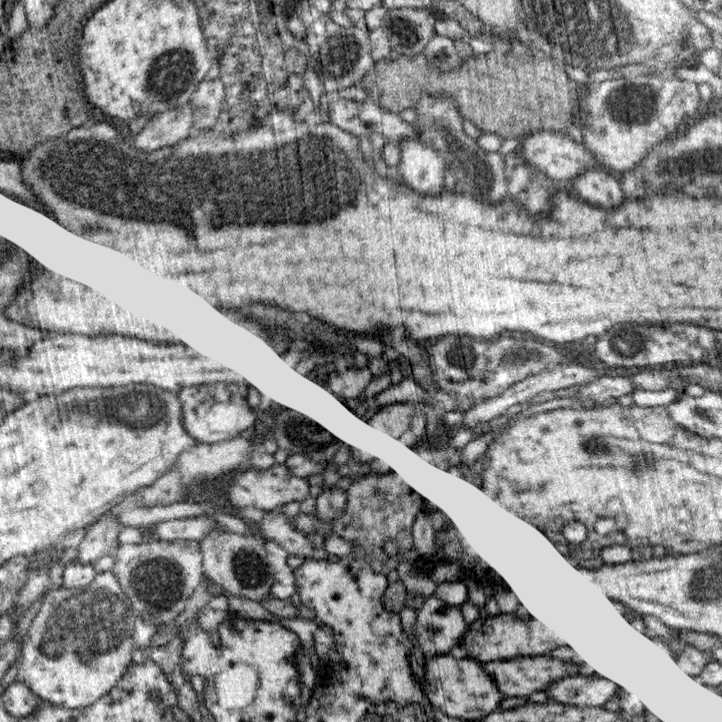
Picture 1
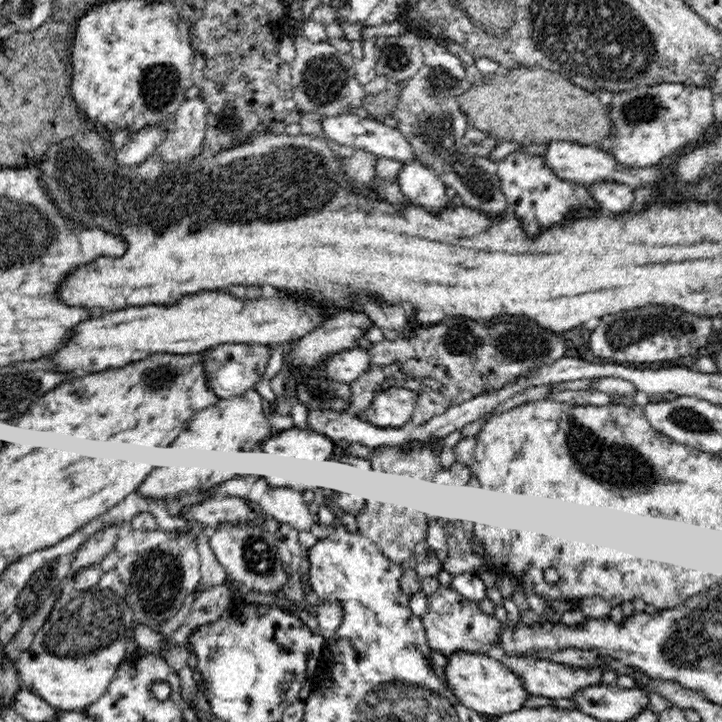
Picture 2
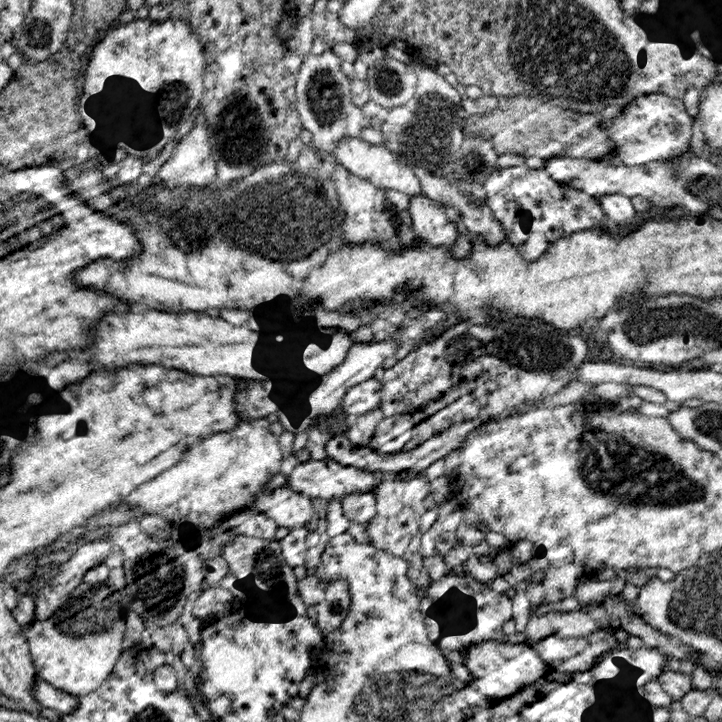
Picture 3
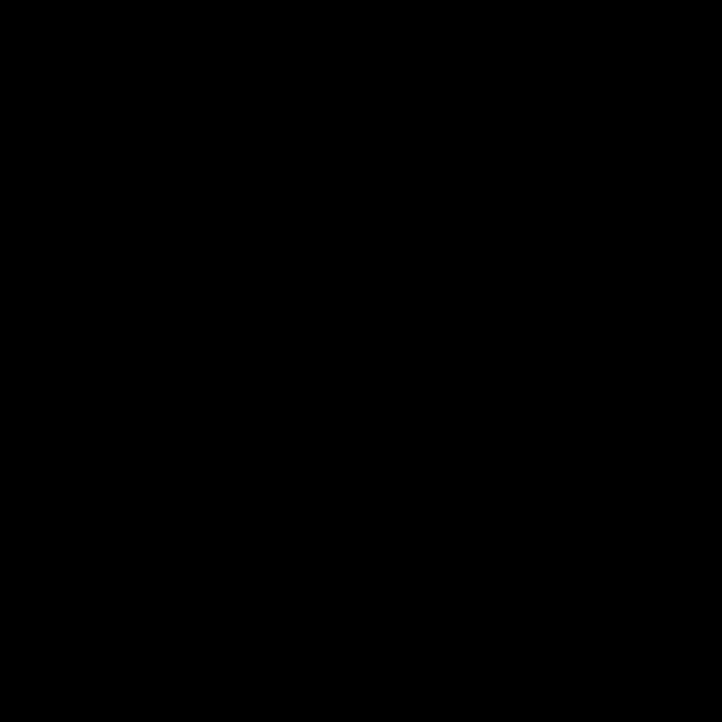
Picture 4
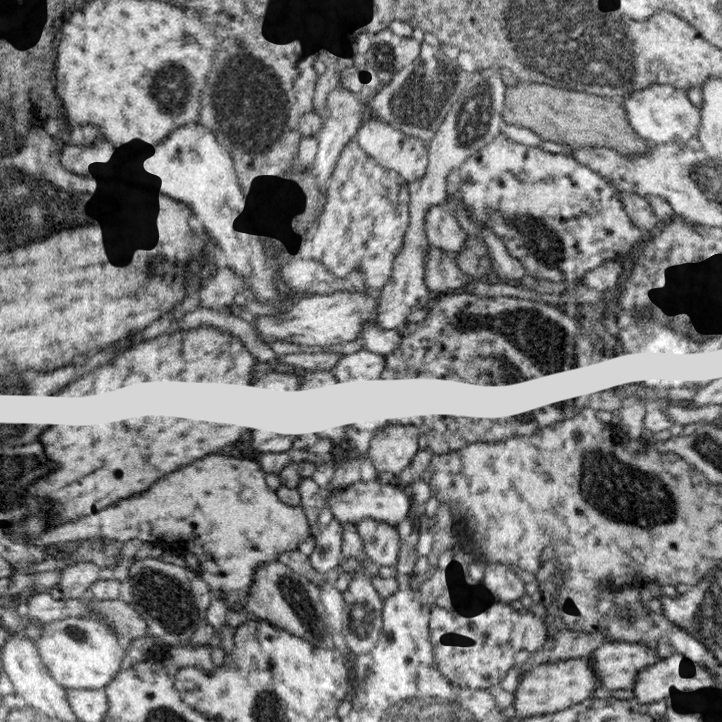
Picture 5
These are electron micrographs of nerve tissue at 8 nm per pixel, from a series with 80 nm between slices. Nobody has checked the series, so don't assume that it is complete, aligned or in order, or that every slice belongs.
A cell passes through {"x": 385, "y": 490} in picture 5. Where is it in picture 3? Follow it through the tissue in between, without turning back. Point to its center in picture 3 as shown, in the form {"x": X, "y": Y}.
{"x": 324, "y": 479}

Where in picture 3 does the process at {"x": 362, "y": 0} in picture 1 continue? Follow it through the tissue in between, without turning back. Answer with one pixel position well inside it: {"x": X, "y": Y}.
{"x": 363, "y": 6}

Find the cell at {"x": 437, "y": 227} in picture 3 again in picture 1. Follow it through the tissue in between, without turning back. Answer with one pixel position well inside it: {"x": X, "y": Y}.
{"x": 424, "y": 168}

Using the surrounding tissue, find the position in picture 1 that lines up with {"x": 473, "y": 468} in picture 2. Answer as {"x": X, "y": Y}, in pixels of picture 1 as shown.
{"x": 478, "y": 475}

